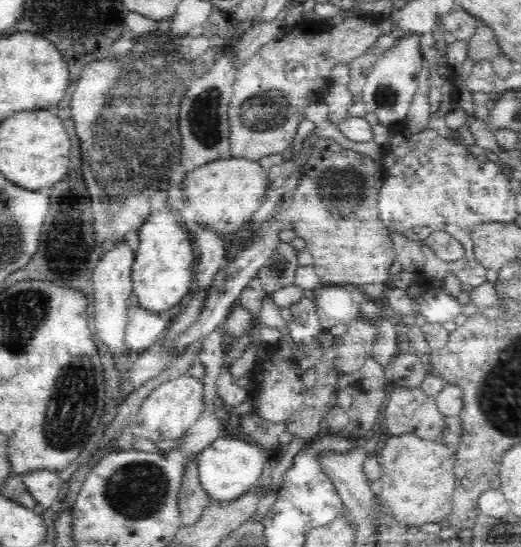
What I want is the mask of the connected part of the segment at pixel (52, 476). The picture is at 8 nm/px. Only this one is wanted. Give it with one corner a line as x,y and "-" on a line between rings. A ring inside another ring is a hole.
34,470
21,474
27,491
38,503
38,510
50,508
53,502
62,497
60,488
62,482
57,476
57,471

